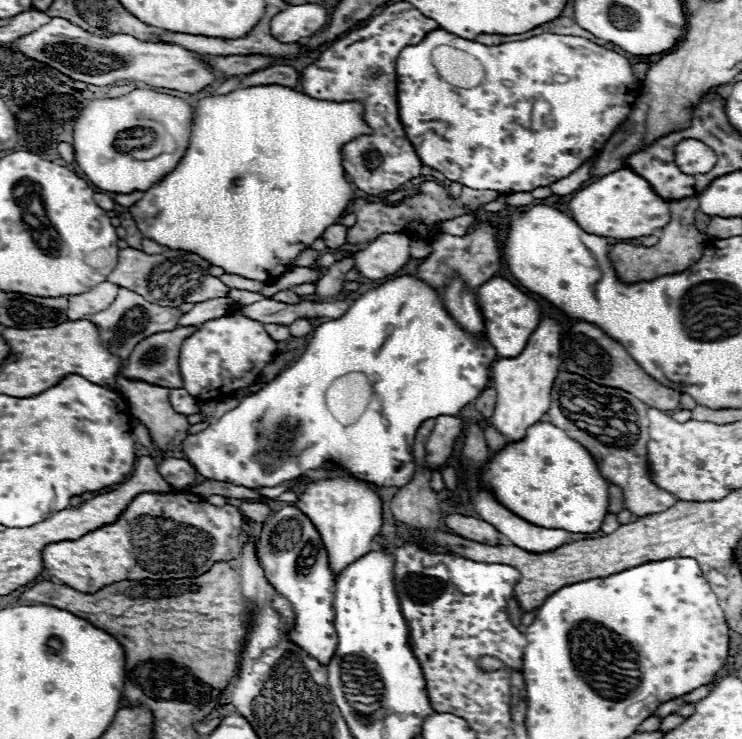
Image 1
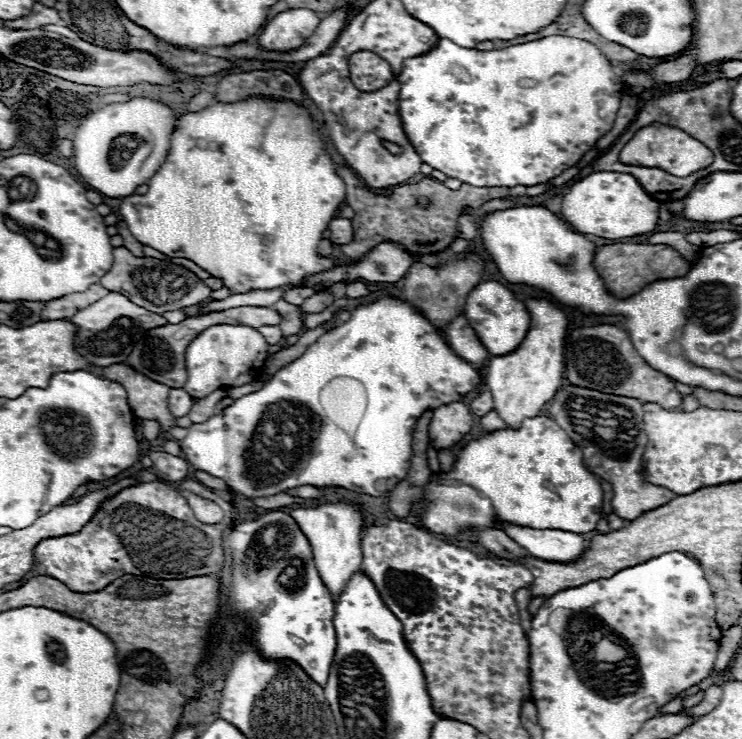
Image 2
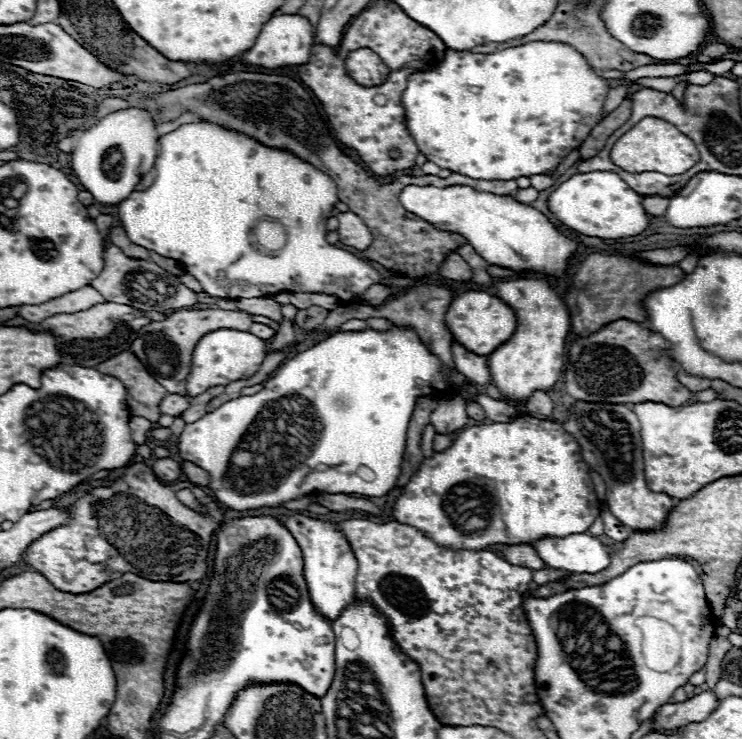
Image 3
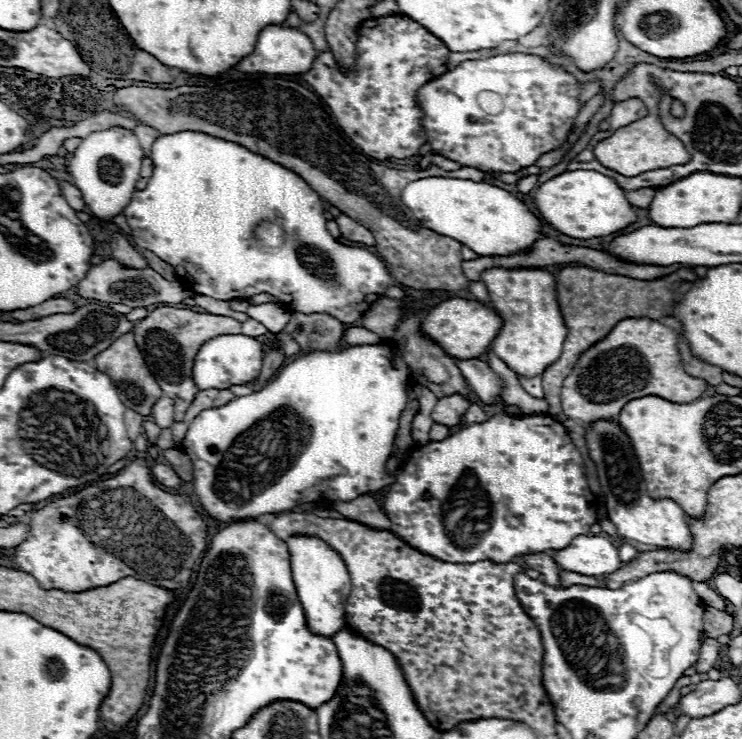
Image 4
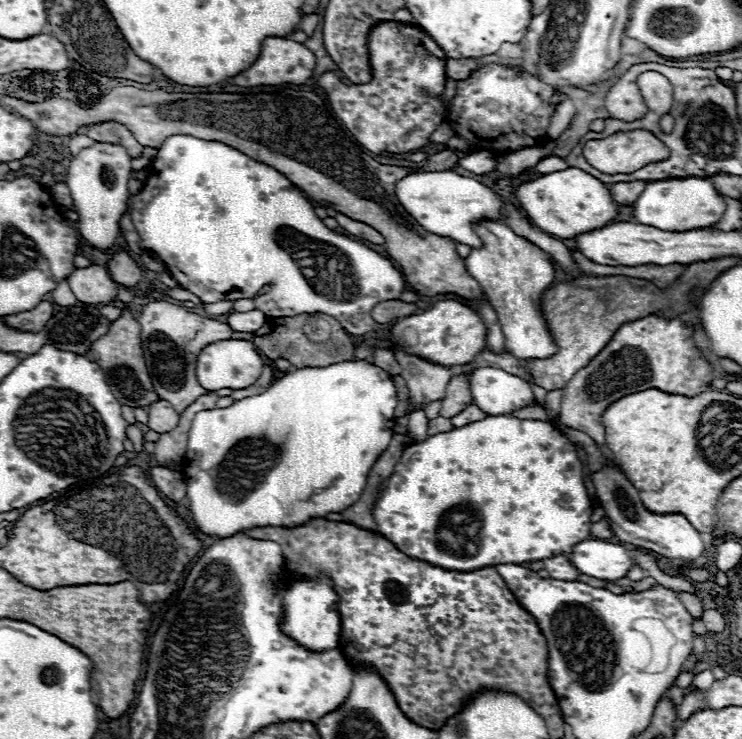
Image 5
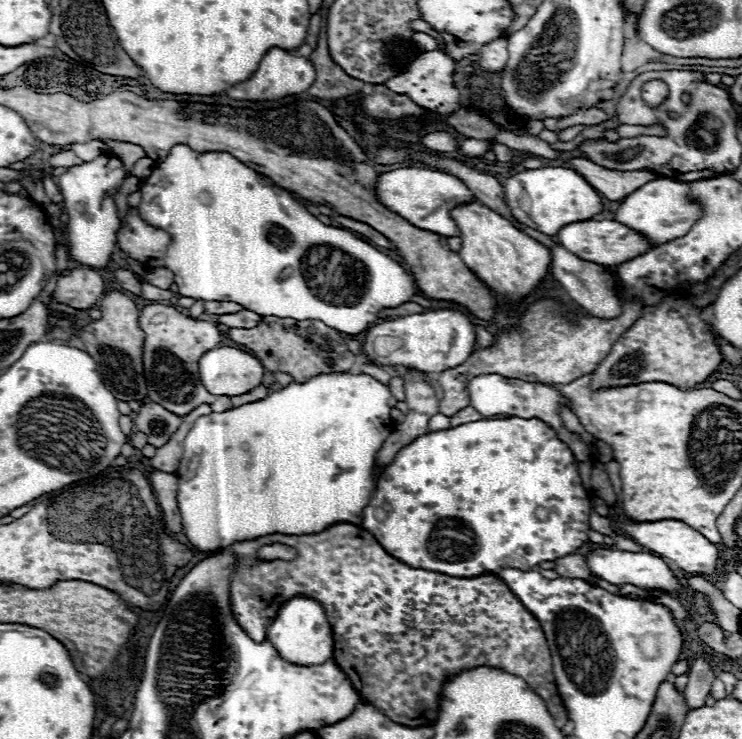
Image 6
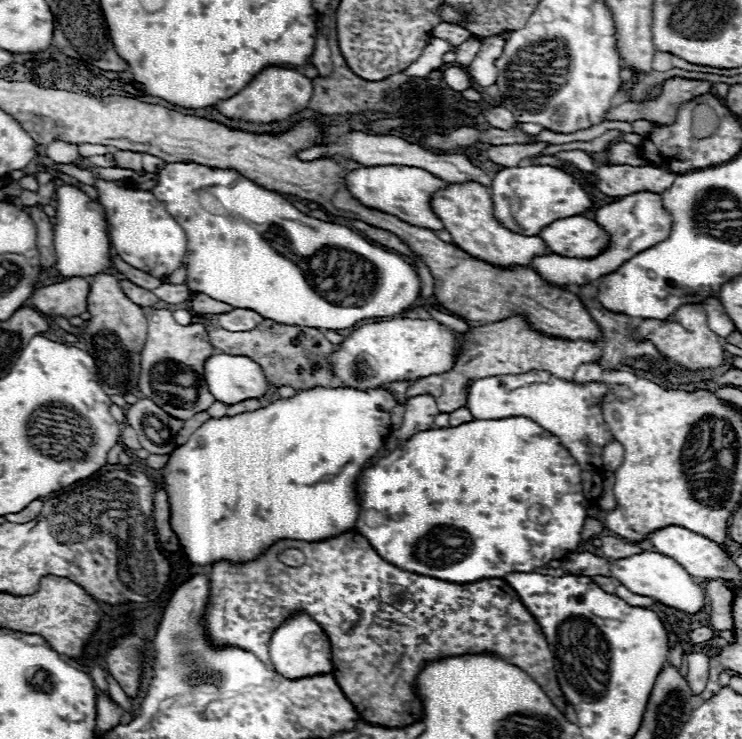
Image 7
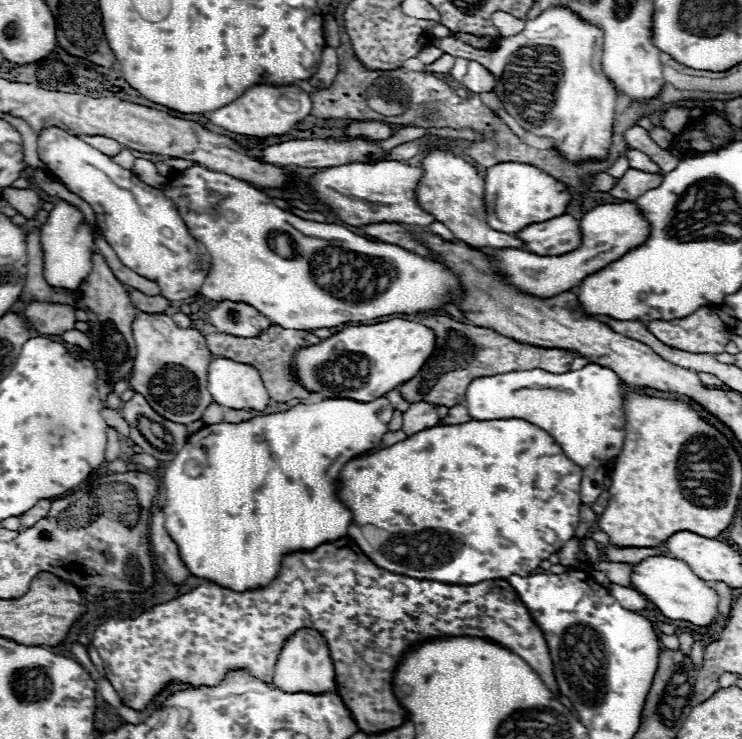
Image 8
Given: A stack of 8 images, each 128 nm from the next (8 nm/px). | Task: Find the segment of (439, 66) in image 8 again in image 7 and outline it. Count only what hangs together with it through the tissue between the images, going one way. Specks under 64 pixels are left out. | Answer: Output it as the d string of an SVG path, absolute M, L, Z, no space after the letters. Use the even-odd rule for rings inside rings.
M476 38L466 40L464 44L460 44L460 46L458 46L458 58L456 58L456 62L458 62L460 66L464 66L464 68L466 68L466 66L474 60L474 56L476 56L478 48L480 48L480 40L476 40Z

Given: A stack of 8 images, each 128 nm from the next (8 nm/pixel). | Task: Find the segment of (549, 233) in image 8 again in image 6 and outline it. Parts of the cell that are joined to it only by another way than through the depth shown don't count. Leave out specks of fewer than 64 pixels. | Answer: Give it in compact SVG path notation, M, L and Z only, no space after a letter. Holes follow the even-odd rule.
M616 220L574 222L574 224L564 226L556 234L556 240L558 240L558 244L564 244L564 248L568 248L568 252L580 256L582 260L592 260L594 264L604 264L604 266L624 264L624 260L632 260L632 258L654 248L646 236L642 236L640 232L620 224Z

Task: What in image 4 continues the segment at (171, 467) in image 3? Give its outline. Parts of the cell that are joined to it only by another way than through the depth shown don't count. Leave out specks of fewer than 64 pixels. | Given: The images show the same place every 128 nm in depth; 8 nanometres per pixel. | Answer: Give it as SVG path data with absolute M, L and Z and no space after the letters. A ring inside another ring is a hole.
M156 464L156 466L152 466L150 468L152 470L152 476L160 482L160 484L164 484L164 486L168 486L168 488L178 488L180 486L180 478L178 478L178 474L170 468L170 466L166 466L166 464Z

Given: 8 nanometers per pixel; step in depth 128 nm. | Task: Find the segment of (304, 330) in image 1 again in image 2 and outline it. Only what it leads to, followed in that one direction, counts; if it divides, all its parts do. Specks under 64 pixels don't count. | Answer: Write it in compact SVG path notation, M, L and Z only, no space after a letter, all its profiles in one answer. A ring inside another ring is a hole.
M282 298L272 308L276 312L280 312L280 316L282 316L280 330L284 332L284 336L292 336L292 334L300 334L302 332L304 322L302 322L302 310L298 306L294 306L294 304L290 304L290 302L286 302Z

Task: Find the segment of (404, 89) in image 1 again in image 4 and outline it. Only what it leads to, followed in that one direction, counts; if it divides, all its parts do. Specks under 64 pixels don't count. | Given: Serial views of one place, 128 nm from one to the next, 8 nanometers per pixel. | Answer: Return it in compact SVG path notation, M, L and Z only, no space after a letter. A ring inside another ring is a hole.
M512 52L512 54L498 54L498 56L492 56L492 58L484 58L484 60L466 60L466 62L460 62L456 68L444 72L444 76L438 76L436 80L424 84L424 88L420 88L418 92L418 100L420 100L420 108L424 112L422 116L422 126L426 130L426 142L430 144L432 152L434 154L440 154L452 162L458 162L462 168L476 168L476 170L482 170L482 172L520 172L522 168L528 168L532 166L542 154L546 152L552 152L556 148L562 146L562 142L566 142L570 130L574 128L574 118L578 116L580 112L580 98L578 96L570 96L568 92L570 90L582 90L582 84L570 74L564 70L564 66L558 66L558 64L550 64L548 60L540 58L540 56L534 56L534 54L522 54L522 52ZM480 92L494 92L502 98L502 110L498 114L488 114L480 108L476 96Z

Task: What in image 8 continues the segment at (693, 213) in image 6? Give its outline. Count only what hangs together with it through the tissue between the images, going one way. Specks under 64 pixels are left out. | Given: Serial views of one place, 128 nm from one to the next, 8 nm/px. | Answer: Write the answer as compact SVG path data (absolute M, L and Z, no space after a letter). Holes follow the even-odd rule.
M620 202L620 204L602 204L590 210L580 220L582 230L582 246L574 252L562 254L562 256L538 256L534 252L526 250L484 250L490 256L494 256L502 264L502 272L506 274L508 282L520 288L522 292L534 294L534 296L556 296L556 292L566 292L574 286L578 286L586 276L592 272L598 272L600 268L608 266L610 262L618 260L632 248L640 246L650 236L650 224L644 220L642 212L638 210L636 202Z

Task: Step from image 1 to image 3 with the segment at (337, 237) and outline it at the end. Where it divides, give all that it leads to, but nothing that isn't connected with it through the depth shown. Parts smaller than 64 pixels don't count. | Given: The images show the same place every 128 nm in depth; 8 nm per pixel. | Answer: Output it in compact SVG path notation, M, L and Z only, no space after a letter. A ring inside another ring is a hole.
M340 212L338 216L338 234L340 234L340 242L342 244L348 244L348 246L354 246L358 250L364 250L372 244L372 234L370 230L362 224L362 220L352 214L352 212Z

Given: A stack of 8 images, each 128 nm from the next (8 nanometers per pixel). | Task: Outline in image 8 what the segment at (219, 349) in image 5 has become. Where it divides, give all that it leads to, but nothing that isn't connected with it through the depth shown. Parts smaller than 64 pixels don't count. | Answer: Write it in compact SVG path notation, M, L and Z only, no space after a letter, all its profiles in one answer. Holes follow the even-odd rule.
M214 358L208 364L208 390L214 402L226 408L264 410L270 400L260 372L228 358Z

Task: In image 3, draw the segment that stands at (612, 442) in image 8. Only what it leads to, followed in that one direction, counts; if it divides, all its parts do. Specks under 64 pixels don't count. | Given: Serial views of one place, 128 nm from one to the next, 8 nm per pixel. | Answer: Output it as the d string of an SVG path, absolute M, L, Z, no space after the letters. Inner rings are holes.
M452 340L452 356L454 356L454 364L456 368L474 384L478 386L486 386L490 382L490 370L488 370L488 360L486 356L478 356L472 354L470 350L466 350L462 344L458 344L456 340Z

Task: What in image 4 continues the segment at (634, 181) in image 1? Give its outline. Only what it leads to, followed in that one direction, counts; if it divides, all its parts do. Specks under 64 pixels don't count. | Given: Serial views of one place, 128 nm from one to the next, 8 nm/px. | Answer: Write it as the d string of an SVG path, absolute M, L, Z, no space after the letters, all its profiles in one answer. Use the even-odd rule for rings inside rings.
M594 170L564 172L548 180L536 192L536 208L558 232L584 240L622 232L638 218L634 206L626 198L626 190L620 188L612 178Z

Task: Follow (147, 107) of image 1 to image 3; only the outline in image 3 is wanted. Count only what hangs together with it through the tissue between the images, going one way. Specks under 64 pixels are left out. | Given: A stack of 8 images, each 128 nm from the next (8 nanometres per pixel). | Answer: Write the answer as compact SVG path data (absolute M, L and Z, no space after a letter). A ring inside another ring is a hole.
M126 108L104 116L90 130L82 132L72 150L72 170L80 178L82 186L100 204L118 204L134 192L134 186L142 180L146 172L154 168L158 156L158 132L154 116L142 108ZM118 148L120 160L110 160L106 152ZM142 166L142 168L140 168Z

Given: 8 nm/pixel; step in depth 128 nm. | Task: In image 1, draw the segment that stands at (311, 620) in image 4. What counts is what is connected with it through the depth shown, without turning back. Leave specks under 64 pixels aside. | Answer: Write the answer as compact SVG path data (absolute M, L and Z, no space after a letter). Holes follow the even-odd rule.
M342 472L338 478L326 476L308 482L294 506L300 508L318 528L334 574L352 564L352 560L364 556L364 552L370 550L370 542L380 534L382 528L382 498L376 490L372 490L372 484L346 472Z

